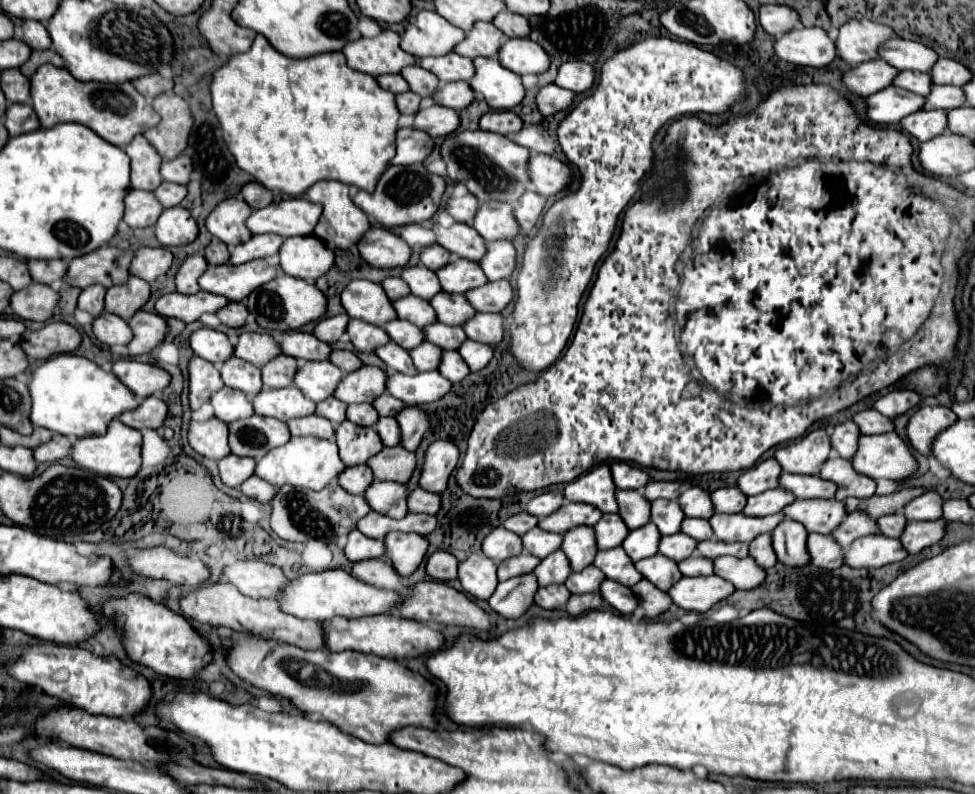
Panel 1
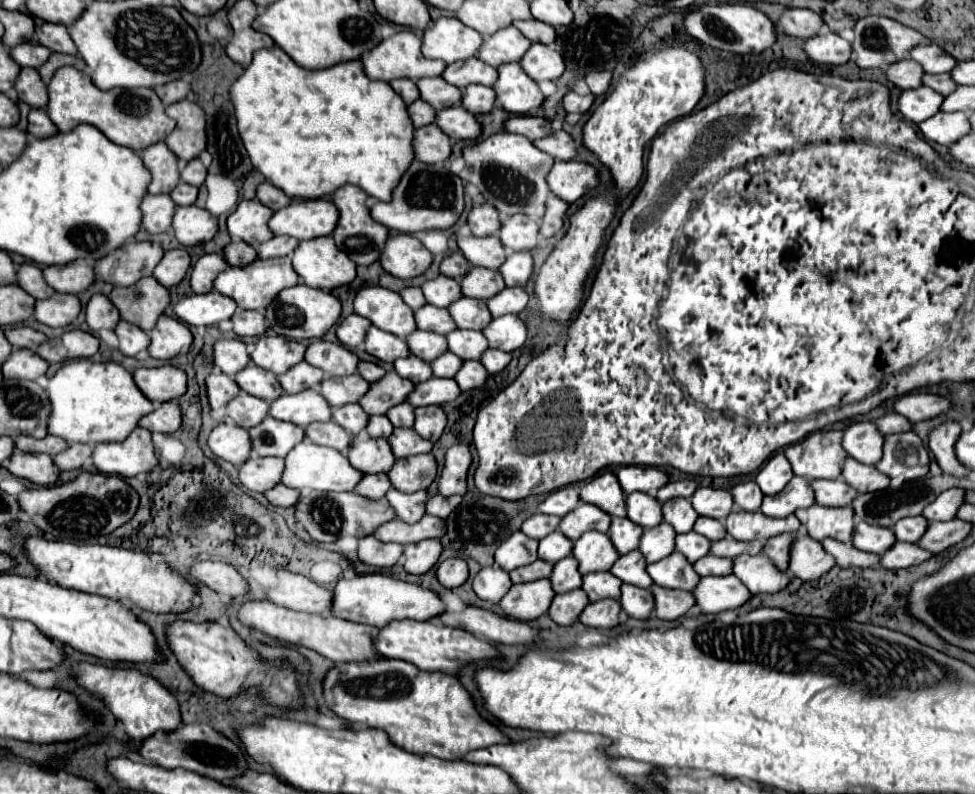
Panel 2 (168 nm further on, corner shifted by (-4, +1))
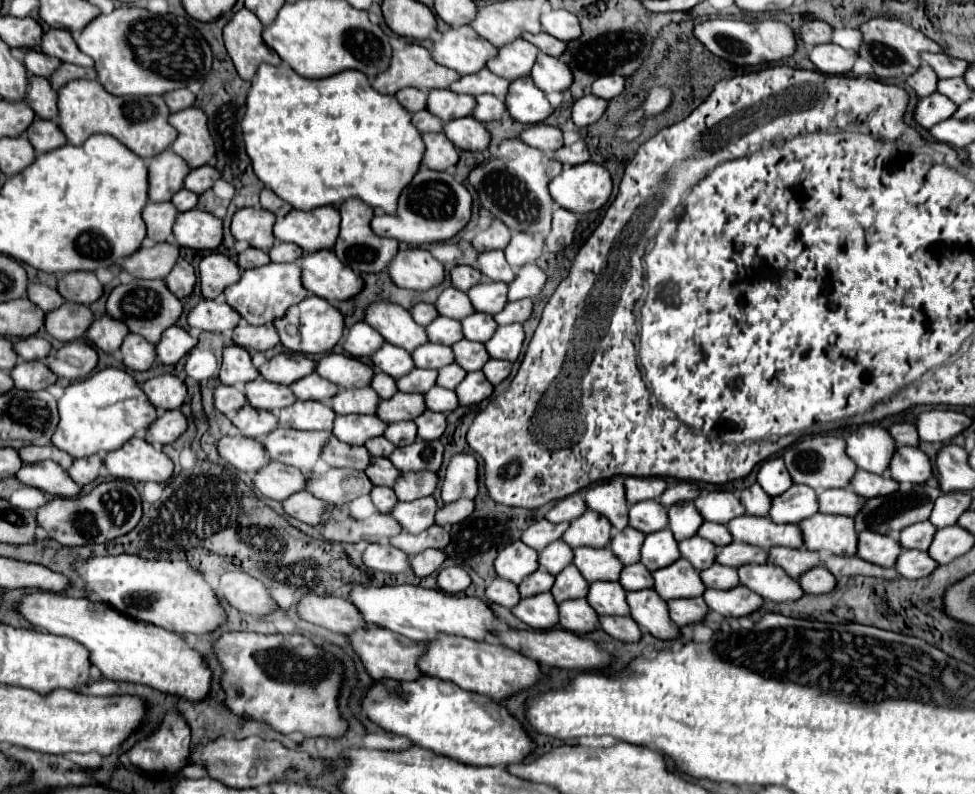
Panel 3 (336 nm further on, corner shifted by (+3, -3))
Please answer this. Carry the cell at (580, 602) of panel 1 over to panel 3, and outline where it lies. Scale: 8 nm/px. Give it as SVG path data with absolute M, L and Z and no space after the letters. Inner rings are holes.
M598 615L598 625L602 631L606 631L612 639L618 641L638 641L640 639L640 627L636 633L636 623L630 617L618 617L618 615Z

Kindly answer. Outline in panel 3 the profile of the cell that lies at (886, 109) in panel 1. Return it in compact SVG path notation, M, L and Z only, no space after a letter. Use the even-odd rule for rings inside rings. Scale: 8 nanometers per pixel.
M932 93L928 97L920 97L918 99L918 103L914 105L912 119L918 125L922 125L924 129L928 129L928 127L936 125L938 121L948 119L954 111L956 111L956 105L950 99L946 99L940 93Z

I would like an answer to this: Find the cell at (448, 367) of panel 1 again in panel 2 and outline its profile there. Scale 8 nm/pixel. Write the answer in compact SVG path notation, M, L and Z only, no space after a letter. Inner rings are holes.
M465 361L461 371L455 375L455 381L461 387L461 391L469 391L469 389L483 387L487 377L489 373L485 373L485 367L479 361Z

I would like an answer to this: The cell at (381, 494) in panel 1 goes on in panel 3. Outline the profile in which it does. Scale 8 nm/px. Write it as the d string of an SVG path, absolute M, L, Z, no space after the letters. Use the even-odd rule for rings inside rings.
M424 497L424 499L410 501L410 503L398 501L394 509L390 511L390 515L402 525L404 531L416 535L434 523L436 509L438 507L436 507L434 497Z

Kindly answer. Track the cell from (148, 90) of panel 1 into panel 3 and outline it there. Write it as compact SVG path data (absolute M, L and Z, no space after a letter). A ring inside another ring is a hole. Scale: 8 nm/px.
M176 89L176 91L170 91L170 93L162 95L162 97L164 97L170 113L180 111L180 109L186 109L186 107L192 107L192 103L196 99L194 93L190 93L188 89Z

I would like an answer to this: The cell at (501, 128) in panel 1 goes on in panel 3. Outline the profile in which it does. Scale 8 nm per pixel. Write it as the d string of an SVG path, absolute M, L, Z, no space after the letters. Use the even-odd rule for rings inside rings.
M536 123L536 125L530 125L526 127L522 133L520 133L520 139L530 145L530 147L536 147L544 153L552 153L556 149L562 147L562 131L558 127L552 127L552 125L544 125L544 123Z

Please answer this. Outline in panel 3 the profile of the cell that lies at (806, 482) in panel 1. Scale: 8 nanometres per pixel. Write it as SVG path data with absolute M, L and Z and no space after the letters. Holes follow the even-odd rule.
M826 489L818 493L818 505L822 513L836 513L854 517L860 509L860 497L852 489Z

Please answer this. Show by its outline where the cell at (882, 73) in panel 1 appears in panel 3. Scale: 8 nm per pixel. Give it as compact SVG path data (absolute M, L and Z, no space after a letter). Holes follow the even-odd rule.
M922 63L920 69L906 79L906 83L916 91L918 97L926 97L926 95L932 95L936 91L938 77L934 75L934 71L930 67L926 67L926 63Z

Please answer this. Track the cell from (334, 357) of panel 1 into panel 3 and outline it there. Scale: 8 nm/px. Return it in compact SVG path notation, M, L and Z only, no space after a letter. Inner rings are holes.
M376 373L374 377L372 377L372 389L382 397L382 399L388 399L388 397L392 397L398 389L396 389L396 381L394 379L390 379L390 375L382 375L382 373Z

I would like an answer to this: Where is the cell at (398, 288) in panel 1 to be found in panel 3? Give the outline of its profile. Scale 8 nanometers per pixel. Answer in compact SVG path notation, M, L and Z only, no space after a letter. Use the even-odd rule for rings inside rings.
M416 303L410 309L410 313L412 313L412 317L414 317L414 321L418 325L428 325L438 315L436 309L434 309L434 305L430 305L430 303Z

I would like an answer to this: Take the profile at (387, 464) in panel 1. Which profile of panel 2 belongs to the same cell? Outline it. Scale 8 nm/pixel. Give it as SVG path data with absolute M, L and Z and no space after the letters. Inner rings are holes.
M431 453L397 459L397 463L393 465L393 471L389 471L389 479L393 487L403 493L429 489L435 477L437 477L437 461Z

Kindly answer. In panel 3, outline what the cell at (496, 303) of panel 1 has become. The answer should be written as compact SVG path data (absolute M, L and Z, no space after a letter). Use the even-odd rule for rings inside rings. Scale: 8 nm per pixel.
M522 299L522 301L508 301L506 307L494 315L494 321L498 325L510 325L510 323L524 323L532 313L532 301Z

